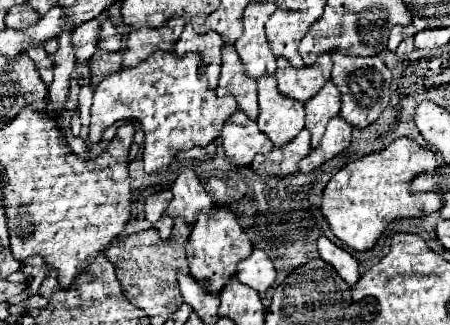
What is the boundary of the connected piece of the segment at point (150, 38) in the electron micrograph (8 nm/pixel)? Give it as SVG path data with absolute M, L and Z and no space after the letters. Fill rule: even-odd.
M171 18L169 24L165 24L165 28L133 30L123 48L121 68L141 64L141 60L147 60L157 50L171 52L183 32L183 26L185 26L185 18Z

